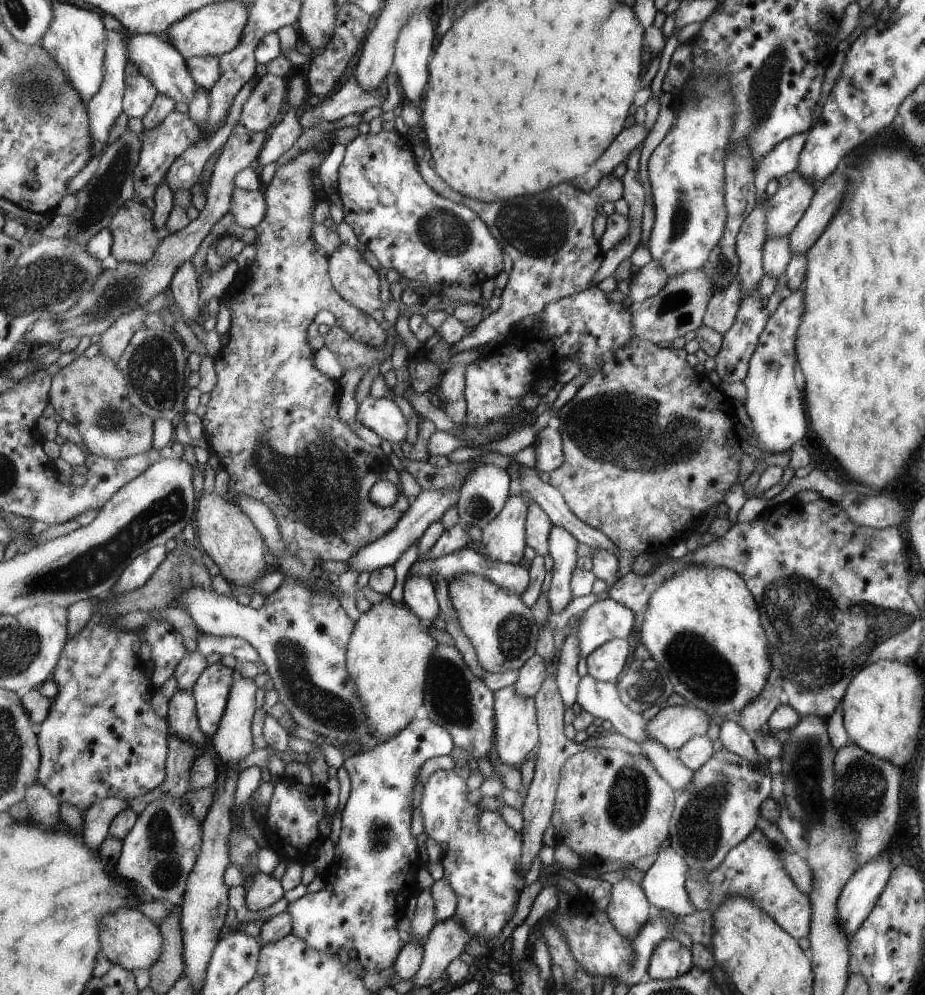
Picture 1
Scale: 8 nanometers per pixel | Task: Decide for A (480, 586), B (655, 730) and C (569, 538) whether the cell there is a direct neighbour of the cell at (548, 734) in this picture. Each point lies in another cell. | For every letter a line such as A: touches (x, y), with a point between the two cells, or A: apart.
A: touches (535, 617)
B: apart
C: touches (549, 601)

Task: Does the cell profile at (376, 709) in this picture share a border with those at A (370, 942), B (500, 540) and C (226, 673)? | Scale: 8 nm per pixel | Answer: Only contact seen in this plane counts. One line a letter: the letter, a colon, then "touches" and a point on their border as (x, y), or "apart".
A: touches (411, 722)
B: apart
C: apart

